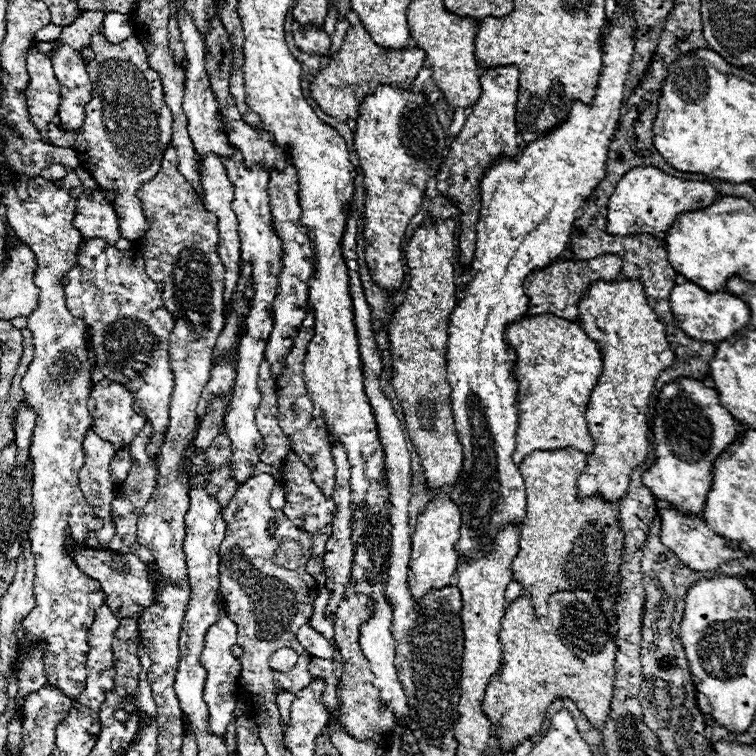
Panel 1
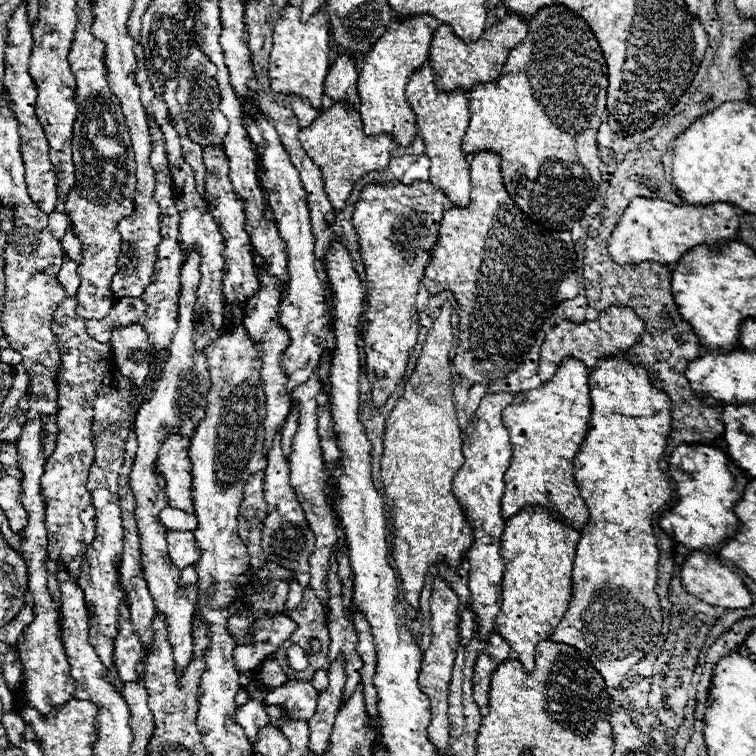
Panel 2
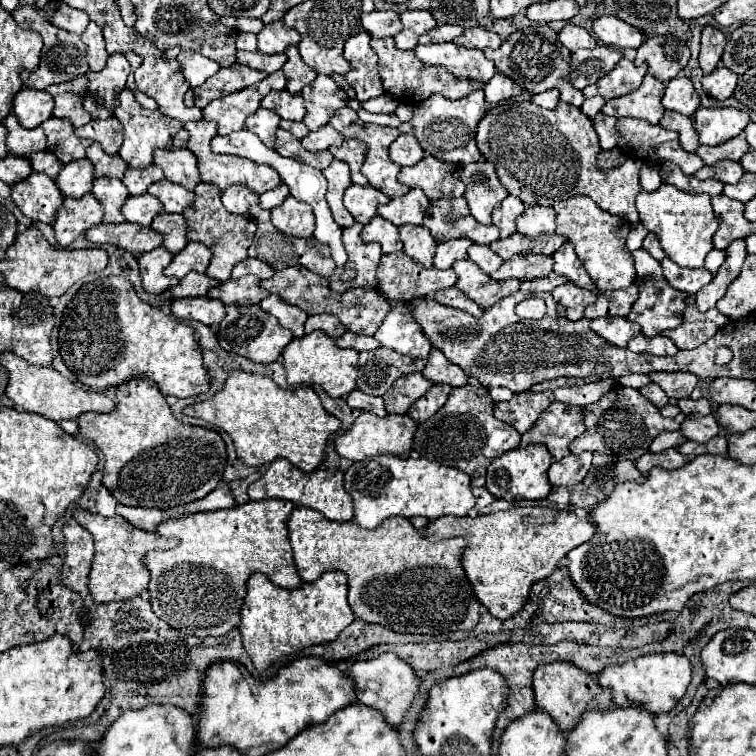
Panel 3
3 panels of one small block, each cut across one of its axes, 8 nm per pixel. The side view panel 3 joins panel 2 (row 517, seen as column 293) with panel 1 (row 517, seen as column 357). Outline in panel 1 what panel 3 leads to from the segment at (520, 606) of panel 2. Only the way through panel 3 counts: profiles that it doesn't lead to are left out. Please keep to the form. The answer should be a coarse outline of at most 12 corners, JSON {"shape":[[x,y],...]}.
{"shape":[[528,454],[516,580],[536,618],[550,594],[602,588],[624,534],[578,500],[586,456]]}

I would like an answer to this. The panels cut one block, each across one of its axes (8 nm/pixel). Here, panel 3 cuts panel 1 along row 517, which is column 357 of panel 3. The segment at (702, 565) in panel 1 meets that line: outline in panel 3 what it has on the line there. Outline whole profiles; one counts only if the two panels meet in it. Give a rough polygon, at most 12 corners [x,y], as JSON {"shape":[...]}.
{"shape":[[390,652],[354,662],[358,702],[400,726],[418,694],[414,668]]}

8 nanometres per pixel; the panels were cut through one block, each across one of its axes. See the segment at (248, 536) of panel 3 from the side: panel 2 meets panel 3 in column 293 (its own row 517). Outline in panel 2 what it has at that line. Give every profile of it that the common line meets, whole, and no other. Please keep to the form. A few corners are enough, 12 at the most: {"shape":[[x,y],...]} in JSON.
{"shape":[[580,360],[502,412],[502,518],[548,508],[576,530],[574,458],[592,412]]}

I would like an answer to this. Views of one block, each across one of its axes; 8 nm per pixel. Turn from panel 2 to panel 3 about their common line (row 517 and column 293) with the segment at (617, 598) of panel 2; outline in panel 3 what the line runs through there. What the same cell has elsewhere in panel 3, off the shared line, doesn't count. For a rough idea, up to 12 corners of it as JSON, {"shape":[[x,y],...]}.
{"shape":[[348,576],[248,580],[240,634],[258,672],[354,620]]}

